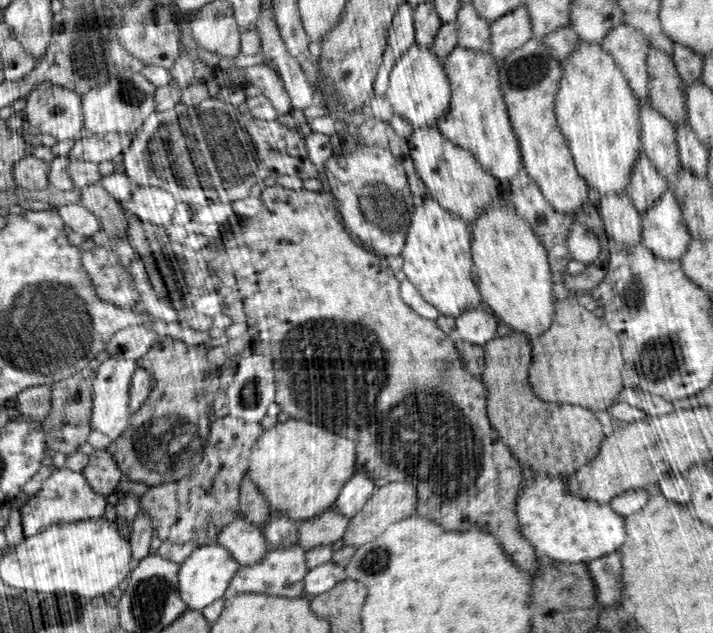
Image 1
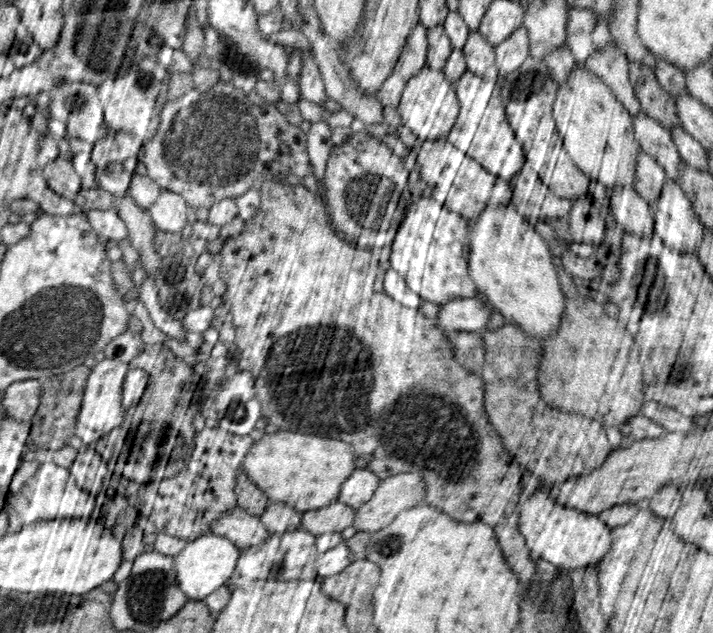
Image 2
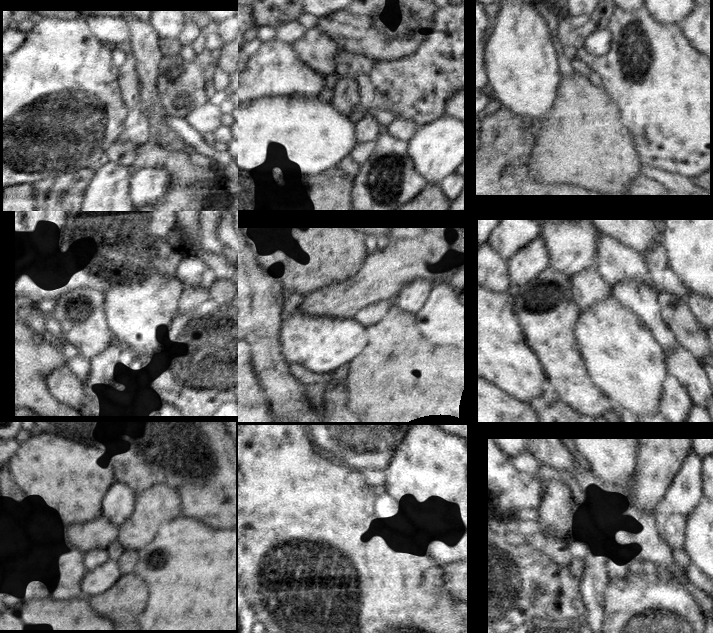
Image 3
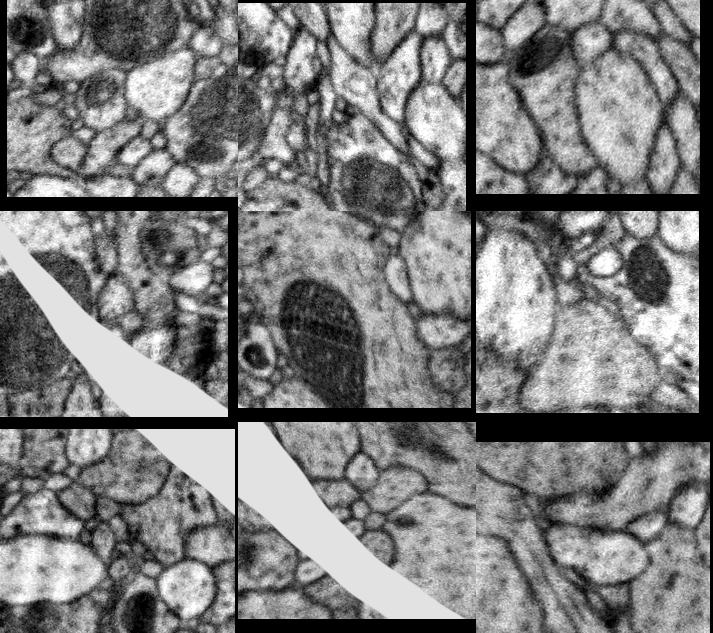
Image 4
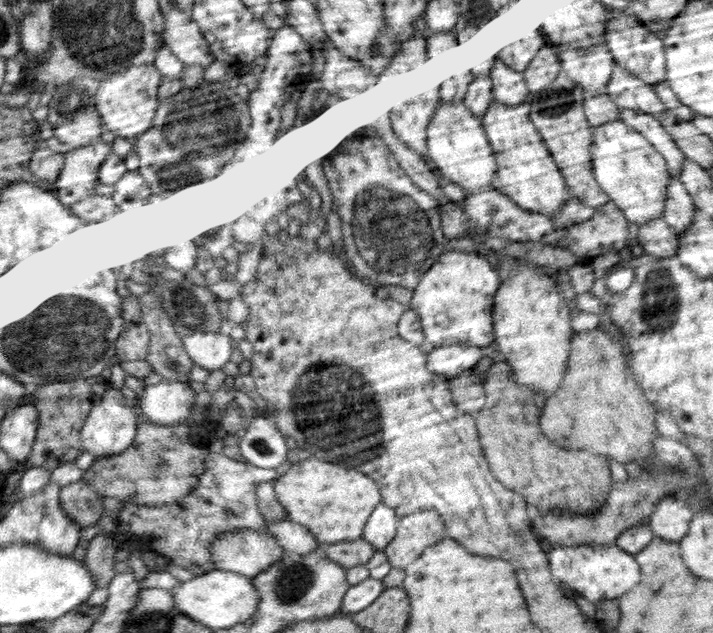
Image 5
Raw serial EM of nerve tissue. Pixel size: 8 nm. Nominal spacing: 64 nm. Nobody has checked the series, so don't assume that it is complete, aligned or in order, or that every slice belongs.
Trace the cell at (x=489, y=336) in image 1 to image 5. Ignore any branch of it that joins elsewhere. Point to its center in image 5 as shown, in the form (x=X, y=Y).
(x=450, y=360)

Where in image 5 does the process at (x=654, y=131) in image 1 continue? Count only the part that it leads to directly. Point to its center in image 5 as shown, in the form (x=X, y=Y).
(x=696, y=180)

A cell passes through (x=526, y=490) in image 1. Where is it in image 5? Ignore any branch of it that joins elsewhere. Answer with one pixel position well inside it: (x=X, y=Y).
(x=594, y=574)

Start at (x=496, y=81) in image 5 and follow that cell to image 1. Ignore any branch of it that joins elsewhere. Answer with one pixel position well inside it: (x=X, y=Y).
(x=473, y=32)

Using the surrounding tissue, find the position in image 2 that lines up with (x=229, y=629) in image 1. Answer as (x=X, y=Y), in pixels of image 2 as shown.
(x=236, y=614)

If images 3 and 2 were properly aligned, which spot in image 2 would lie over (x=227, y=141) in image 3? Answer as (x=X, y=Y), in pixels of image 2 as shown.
(x=213, y=346)

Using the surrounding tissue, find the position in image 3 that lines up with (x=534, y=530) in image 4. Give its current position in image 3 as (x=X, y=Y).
(x=276, y=332)

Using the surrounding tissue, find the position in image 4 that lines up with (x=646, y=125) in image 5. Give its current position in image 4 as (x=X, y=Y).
(x=646, y=60)

